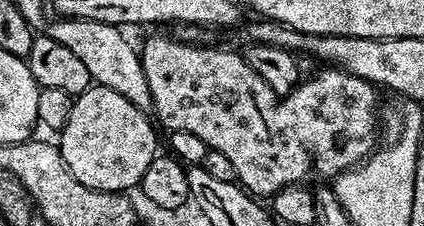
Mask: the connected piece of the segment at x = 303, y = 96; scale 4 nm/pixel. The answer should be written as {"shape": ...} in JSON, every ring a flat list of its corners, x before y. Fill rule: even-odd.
{"shape":[[173,35,170,36,150,36,146,40,146,45,141,45,140,48,144,75,147,78,152,102,154,103,152,112,156,120,156,115,158,115,159,121,157,120,157,123,159,125,162,123,166,130,170,132,188,130,188,134,196,134,196,138,200,138,200,142,204,142,207,149,220,150,220,154,225,154,232,162,232,170,236,170,238,175,237,183,241,184,252,196,272,198,281,188,287,188,289,184,305,181,305,176,310,172,310,163,314,163,314,168,320,175,333,178,339,172,345,172,347,168,361,164,374,151,376,147,374,135,378,132,378,95,380,95,380,92,375,85,370,84,364,78,360,78,351,72,345,72,343,68,326,66,323,67,323,72,316,73,311,80,303,79,297,88,285,93,280,99,279,93,274,92,272,86,268,86,268,82,264,82,264,78,260,78,260,74,256,74,256,70,252,70,252,66,248,66,245,55,238,53,237,56,236,53,229,52,226,48,205,48,202,42,187,42,175,38]]}

